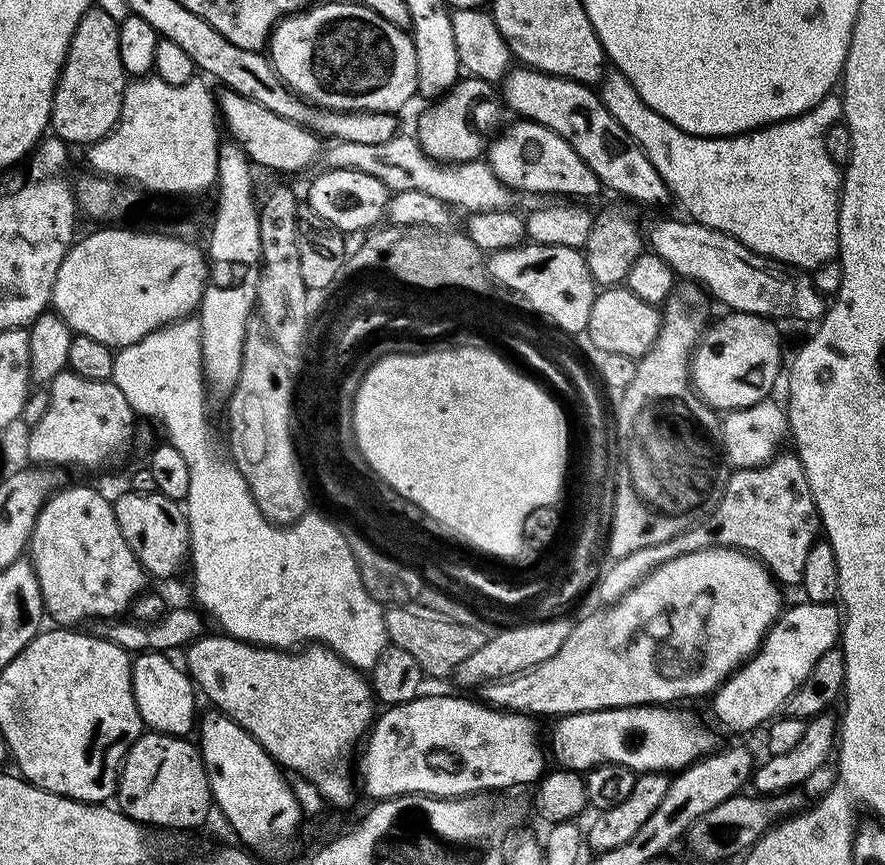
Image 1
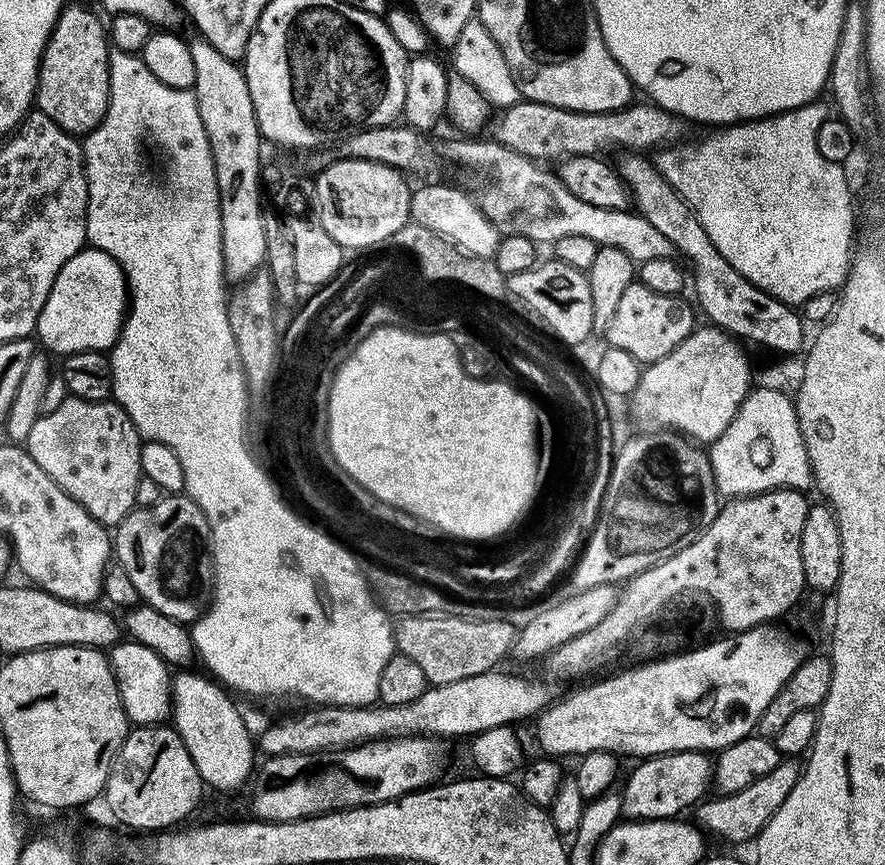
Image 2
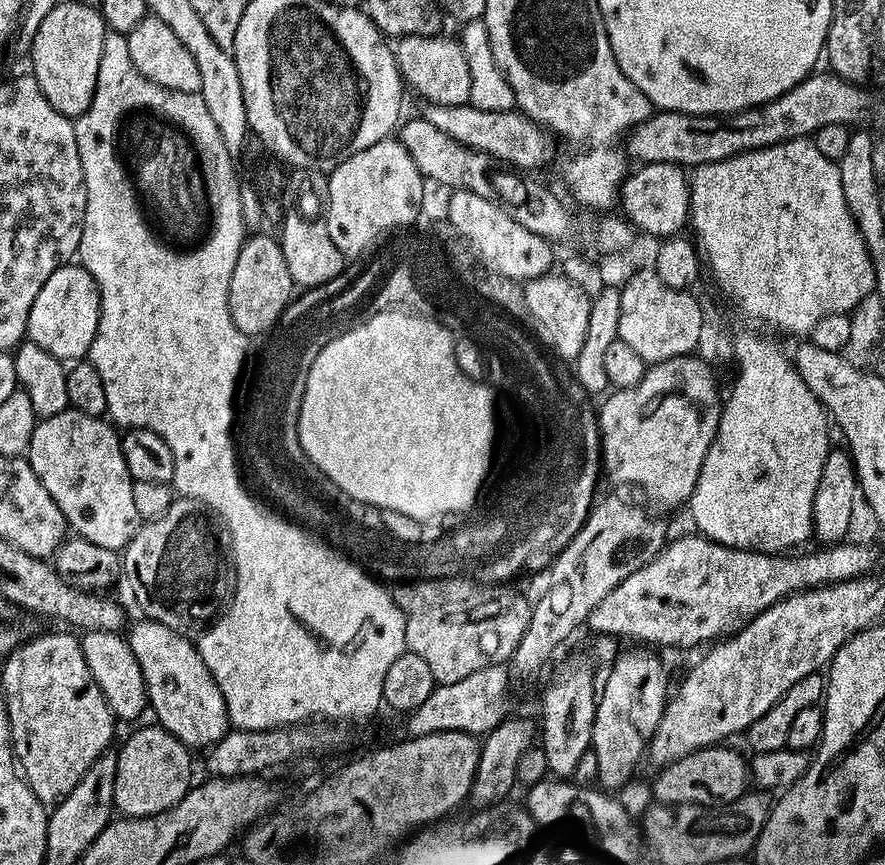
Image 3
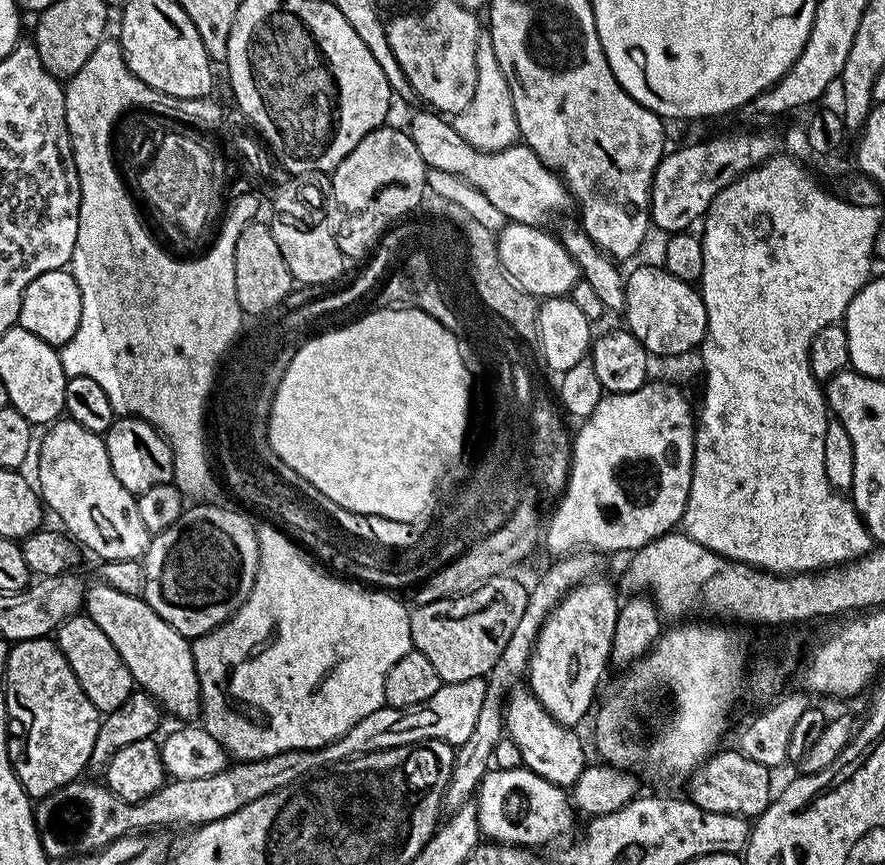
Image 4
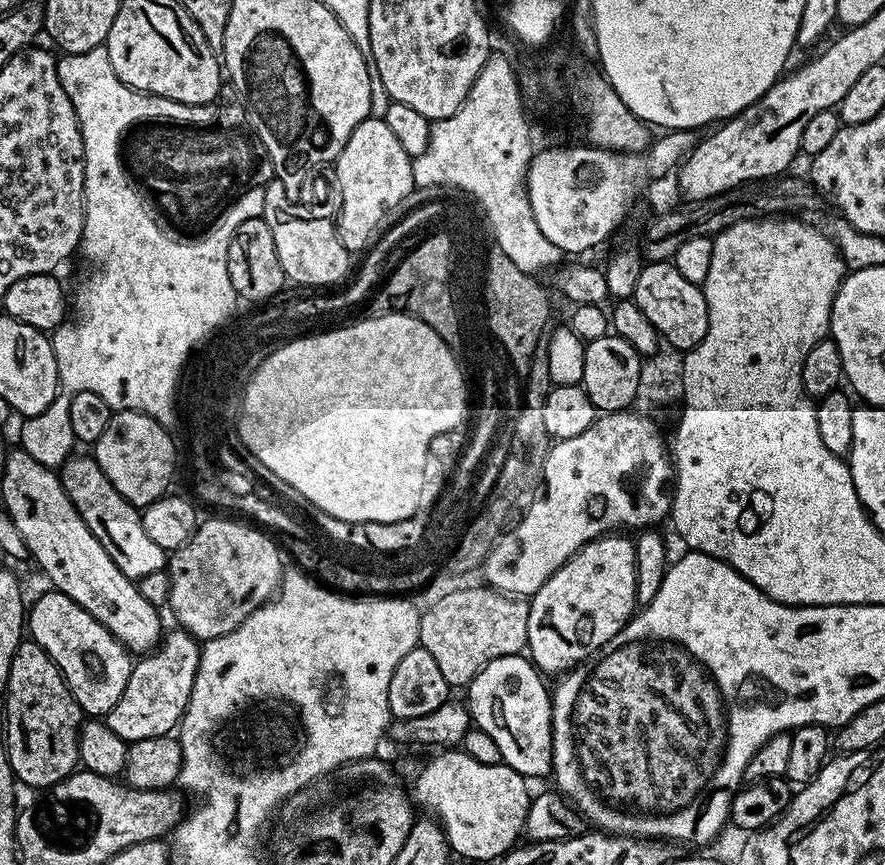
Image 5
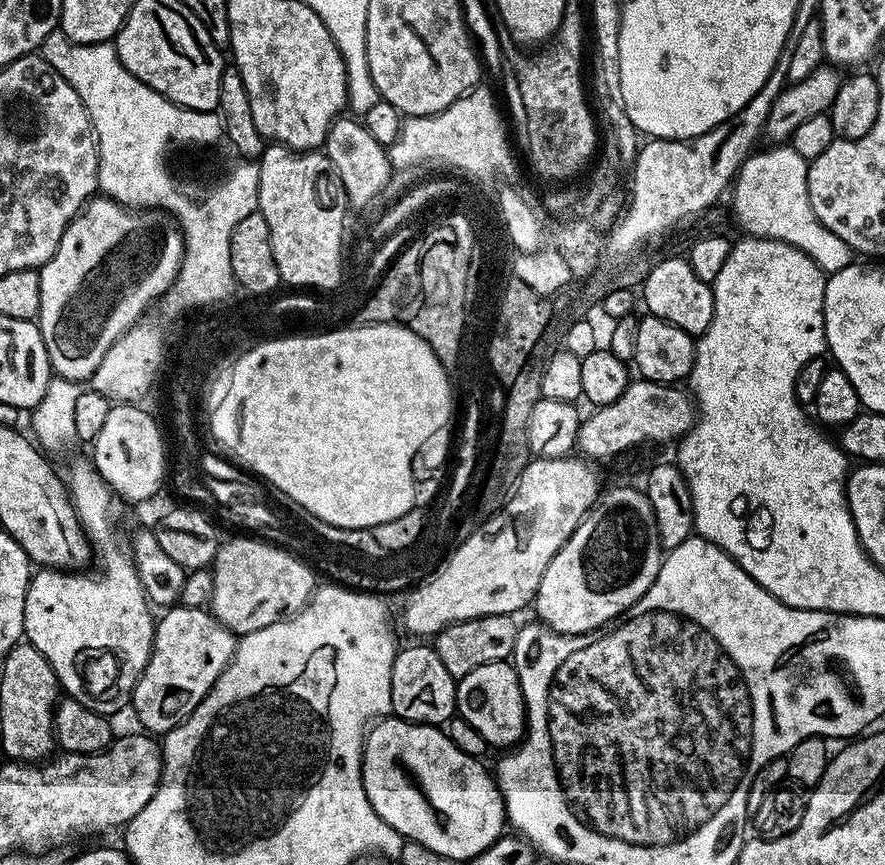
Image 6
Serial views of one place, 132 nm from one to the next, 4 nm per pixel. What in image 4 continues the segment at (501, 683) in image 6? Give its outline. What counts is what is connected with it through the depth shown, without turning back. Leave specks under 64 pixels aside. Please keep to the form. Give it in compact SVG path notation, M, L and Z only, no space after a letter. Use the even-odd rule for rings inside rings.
M517 687L509 695L504 705L504 726L521 751L524 768L565 790L578 782L586 767L583 742L572 733L575 731L571 727L557 722L527 687Z

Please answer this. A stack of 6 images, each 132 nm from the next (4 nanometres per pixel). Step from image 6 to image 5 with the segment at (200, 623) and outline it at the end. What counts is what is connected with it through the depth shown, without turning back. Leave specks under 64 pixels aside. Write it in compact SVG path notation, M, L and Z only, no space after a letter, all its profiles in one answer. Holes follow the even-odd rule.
M165 631L160 643L133 663L132 673L126 682L126 690L122 690L122 698L118 698L118 702L108 711L106 717L108 729L125 742L167 736L184 719L184 711L188 709L190 694L194 690L194 678L198 674L201 645L189 632L175 631Z

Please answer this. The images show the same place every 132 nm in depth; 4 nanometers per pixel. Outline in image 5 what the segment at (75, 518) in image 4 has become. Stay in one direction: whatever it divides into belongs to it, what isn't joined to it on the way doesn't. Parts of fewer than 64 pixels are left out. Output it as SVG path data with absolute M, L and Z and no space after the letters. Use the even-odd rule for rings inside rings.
M91 455L72 456L65 462L64 469L62 468L63 464L58 475L70 502L74 502L78 514L82 514L82 522L90 526L90 534L94 534L94 538L102 542L114 566L118 566L118 570L122 570L122 574L126 574L126 578L134 582L146 578L146 574L165 571L164 548L155 542L150 542L146 530L142 530L142 518L136 505L122 498L118 490L114 490L110 478L106 478L106 474L98 466L96 459Z

